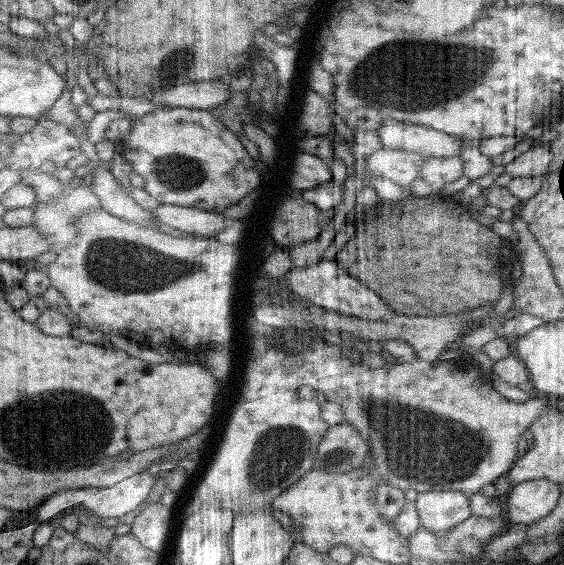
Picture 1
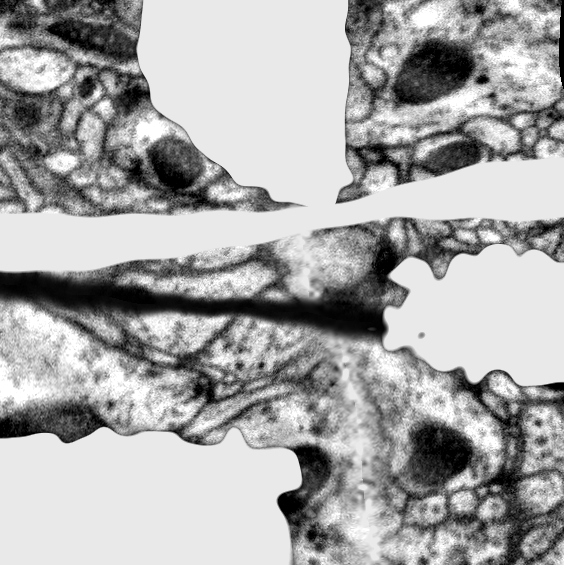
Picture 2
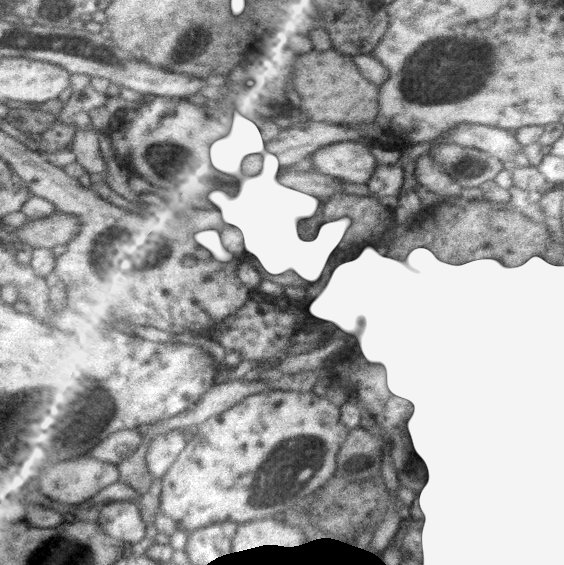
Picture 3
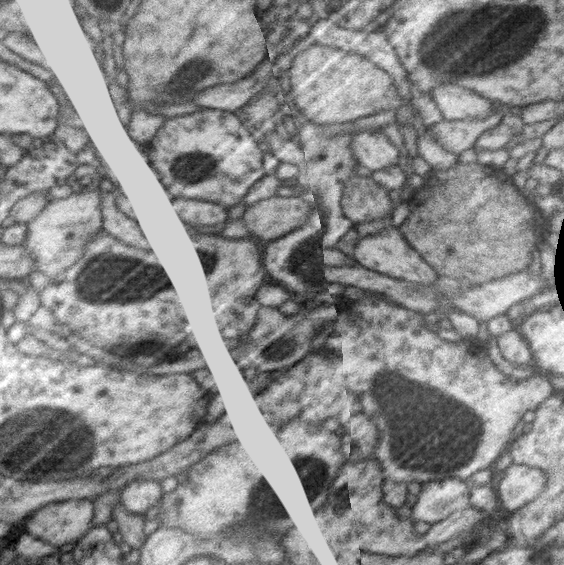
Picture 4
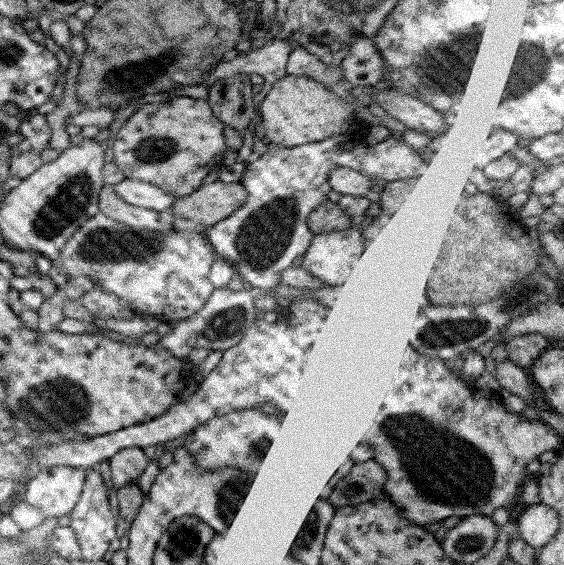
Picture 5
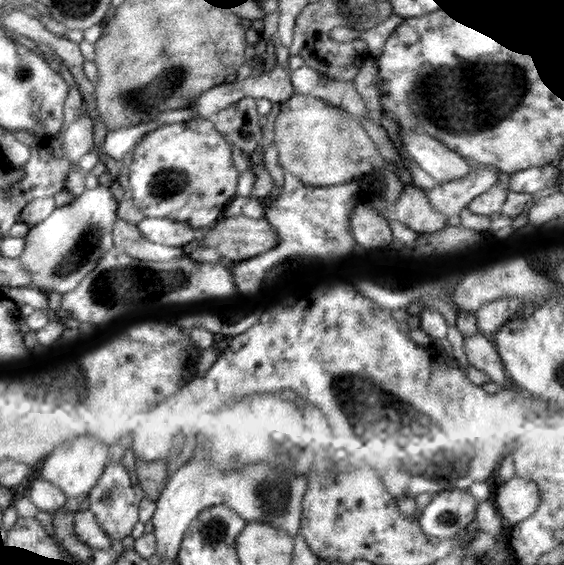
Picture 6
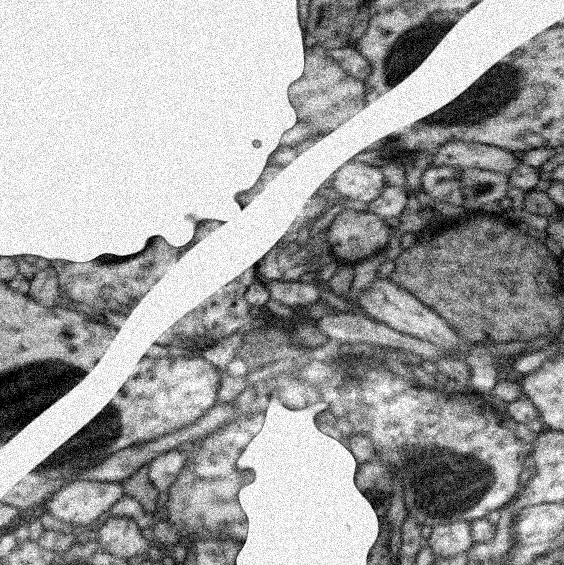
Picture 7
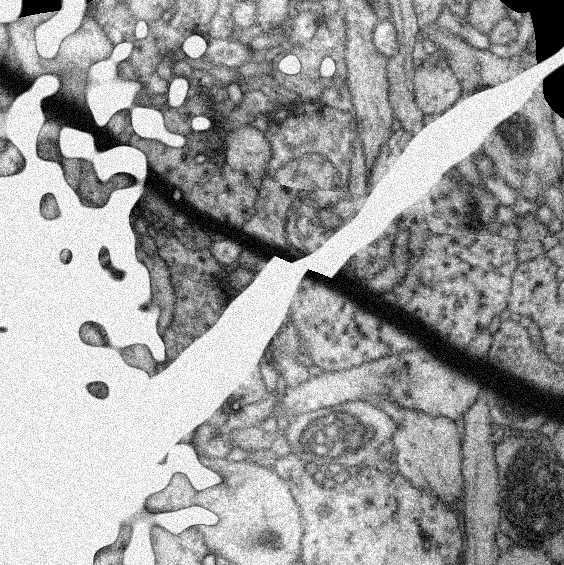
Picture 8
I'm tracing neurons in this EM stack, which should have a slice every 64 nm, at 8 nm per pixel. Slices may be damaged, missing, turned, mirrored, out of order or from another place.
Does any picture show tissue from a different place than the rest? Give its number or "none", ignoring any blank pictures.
8

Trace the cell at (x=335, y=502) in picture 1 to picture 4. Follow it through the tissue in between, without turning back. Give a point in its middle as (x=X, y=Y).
(x=343, y=547)

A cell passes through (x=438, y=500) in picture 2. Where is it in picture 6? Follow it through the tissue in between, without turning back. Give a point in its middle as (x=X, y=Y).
(x=445, y=516)

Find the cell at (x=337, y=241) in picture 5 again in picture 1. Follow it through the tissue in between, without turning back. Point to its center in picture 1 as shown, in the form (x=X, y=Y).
(x=327, y=286)

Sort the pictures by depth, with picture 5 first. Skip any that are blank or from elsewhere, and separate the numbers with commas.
5, 6, 4, 1, 7, 3, 2

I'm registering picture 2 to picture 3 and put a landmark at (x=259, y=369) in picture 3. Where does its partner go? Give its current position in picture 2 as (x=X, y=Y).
(x=257, y=380)

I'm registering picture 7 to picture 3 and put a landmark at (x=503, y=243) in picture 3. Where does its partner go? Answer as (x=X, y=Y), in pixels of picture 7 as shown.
(x=516, y=270)

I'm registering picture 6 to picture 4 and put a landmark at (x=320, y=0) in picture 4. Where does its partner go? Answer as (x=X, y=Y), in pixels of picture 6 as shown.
(x=303, y=41)

